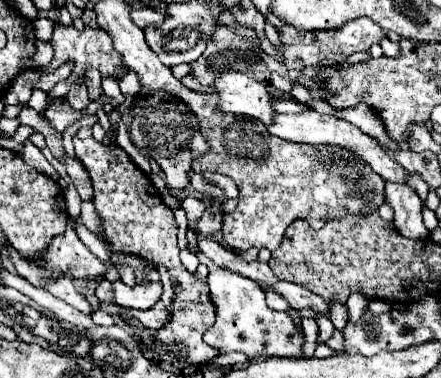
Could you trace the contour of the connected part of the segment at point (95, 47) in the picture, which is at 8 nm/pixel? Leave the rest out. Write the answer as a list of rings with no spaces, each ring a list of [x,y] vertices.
[[[57,25],[55,31],[53,31],[51,45],[53,45],[55,55],[53,55],[53,59],[51,59],[51,63],[49,63],[47,67],[41,68],[42,71],[51,73],[51,71],[55,71],[57,67],[65,65],[67,61],[73,61],[73,63],[75,63],[71,75],[69,75],[65,81],[59,81],[57,87],[53,87],[53,91],[49,91],[49,95],[55,97],[55,99],[65,99],[67,93],[69,93],[69,89],[71,89],[71,85],[73,85],[79,77],[83,77],[89,69],[97,69],[97,71],[101,73],[103,79],[107,79],[107,77],[115,77],[115,79],[119,81],[119,79],[125,75],[123,57],[115,51],[111,35],[109,35],[105,29],[101,29],[101,27],[93,29],[93,27],[85,25],[85,29],[79,31],[79,29],[75,29],[73,25]]]

